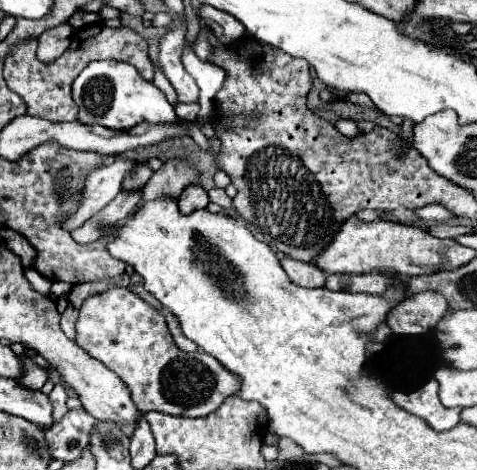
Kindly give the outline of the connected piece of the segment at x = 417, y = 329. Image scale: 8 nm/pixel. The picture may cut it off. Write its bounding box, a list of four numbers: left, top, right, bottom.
[388,291,448,335]

